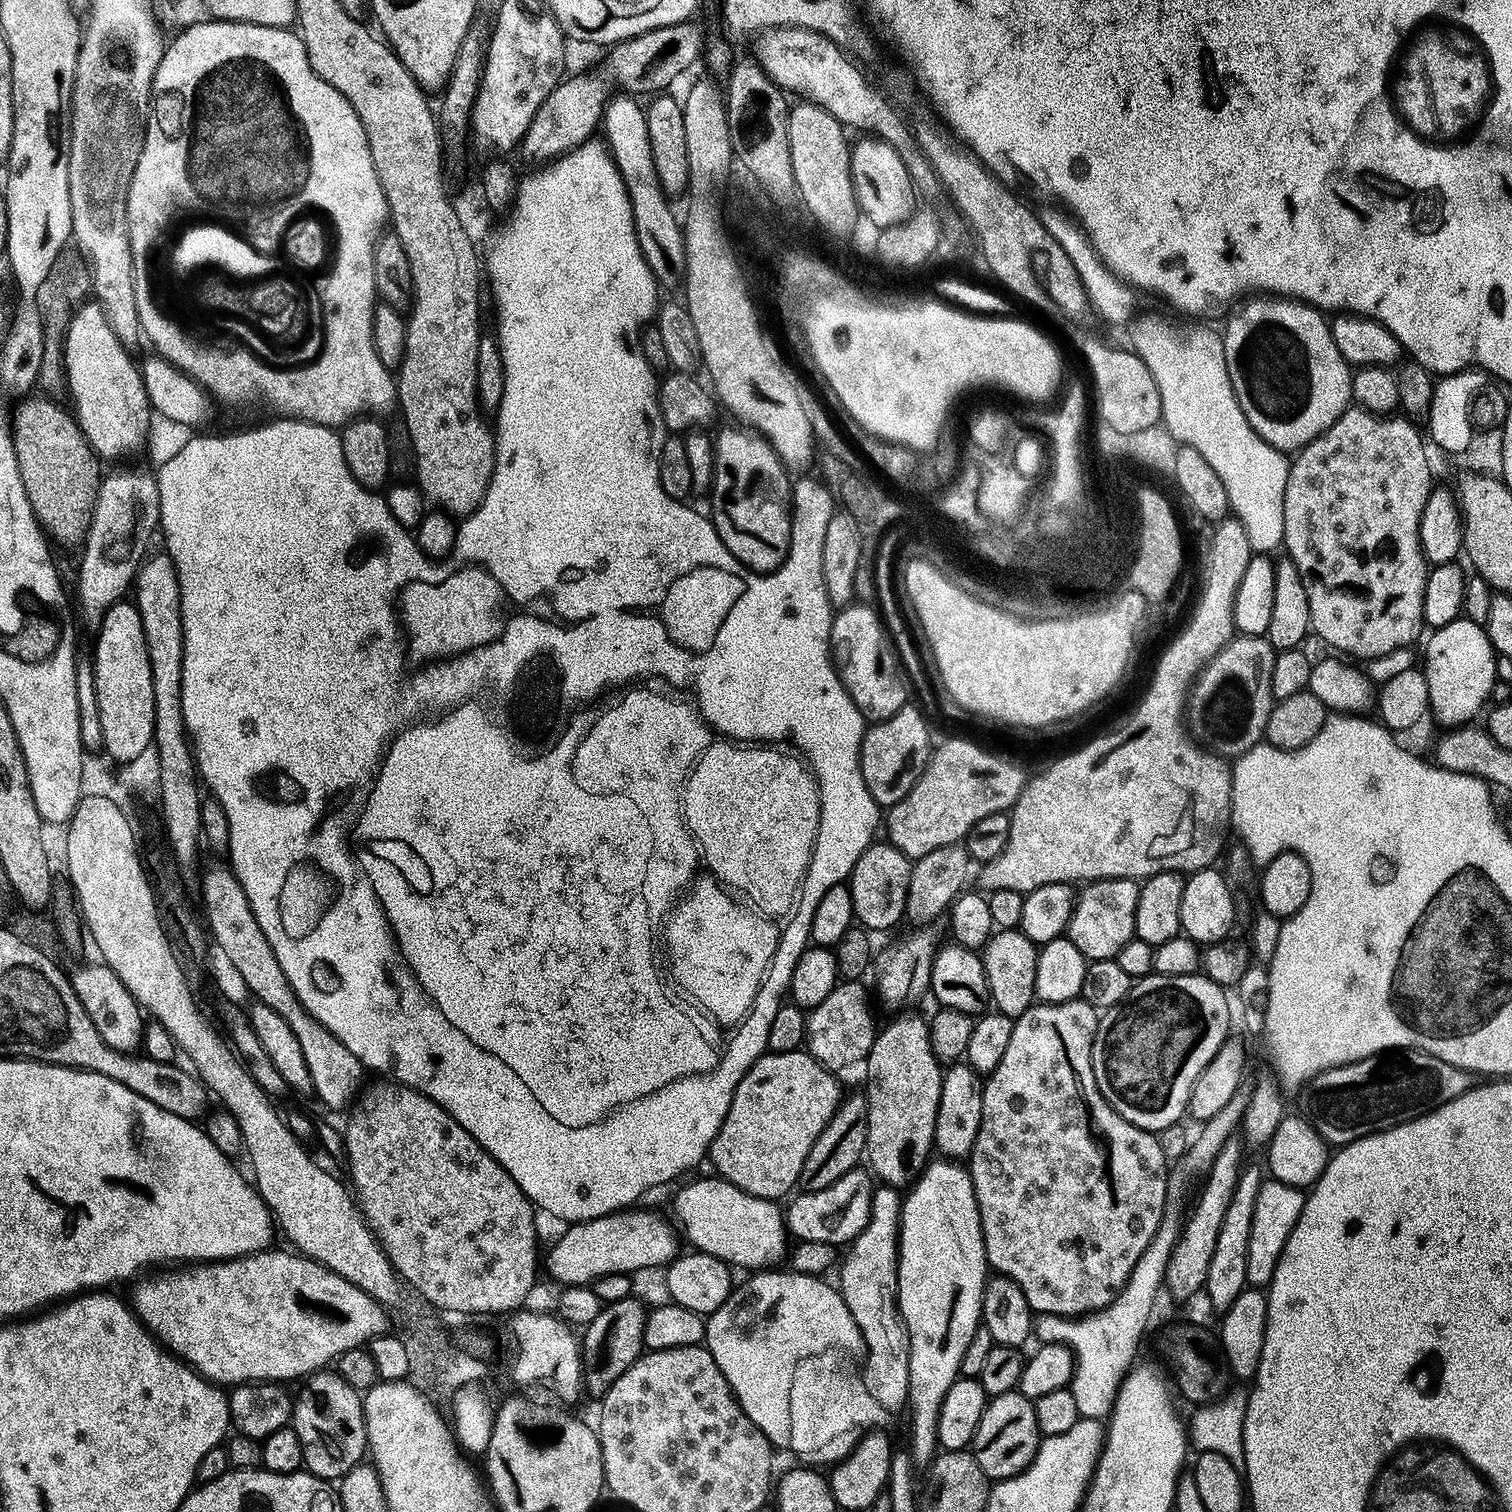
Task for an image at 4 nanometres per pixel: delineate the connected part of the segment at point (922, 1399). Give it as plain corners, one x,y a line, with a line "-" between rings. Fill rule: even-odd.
932,1158
923,1172
907,1189
900,1206
900,1263
896,1268
896,1291
900,1306
900,1319
908,1332
908,1403
912,1408
913,1465
931,1465
938,1452
936,1427
942,1410
946,1390
960,1376
962,1354
970,1346
970,1338
982,1327
982,1298
984,1286
990,1276
984,1231
980,1225
980,1207
974,1194
972,1174
963,1163
955,1159

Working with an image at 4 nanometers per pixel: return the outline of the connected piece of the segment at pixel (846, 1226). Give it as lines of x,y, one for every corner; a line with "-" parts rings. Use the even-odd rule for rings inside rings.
860,1166
851,1168
846,1174
842,1174
842,1178
838,1178
838,1182
826,1186
826,1190
801,1191
800,1196
793,1195
787,1201
788,1208
786,1204
786,1227
789,1233
797,1241
813,1240
837,1246
851,1242
870,1222
872,1213
873,1177
867,1171
864,1173
862,1169

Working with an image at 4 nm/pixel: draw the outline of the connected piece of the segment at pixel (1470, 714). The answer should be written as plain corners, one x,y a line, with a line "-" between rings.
1467,618
1451,620
1446,626
1435,629
1424,652
1422,671
1430,686
1430,712
1444,726
1463,726
1475,721
1480,707
1489,703
1491,688
1498,679
1497,653
1481,625

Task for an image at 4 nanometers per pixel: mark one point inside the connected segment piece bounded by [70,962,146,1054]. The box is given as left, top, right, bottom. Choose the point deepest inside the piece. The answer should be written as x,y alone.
117,1016

